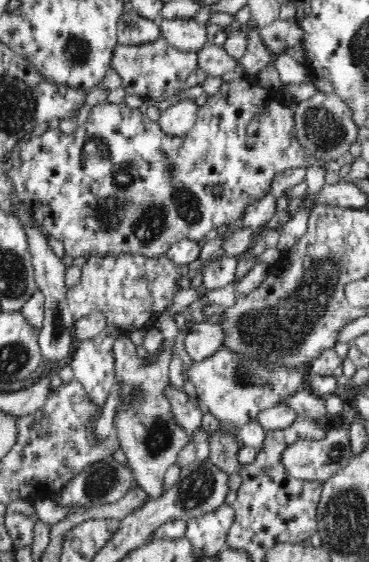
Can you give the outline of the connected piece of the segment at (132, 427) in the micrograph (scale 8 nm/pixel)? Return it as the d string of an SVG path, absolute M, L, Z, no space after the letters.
M120 329L112 344L114 384L119 388L119 404L114 416L114 437L127 456L128 466L135 472L136 482L155 500L163 495L167 468L177 463L179 452L192 438L179 423L166 394L171 387L169 363L173 348L163 349L157 361L147 364L145 359L137 354L130 333L128 329Z

